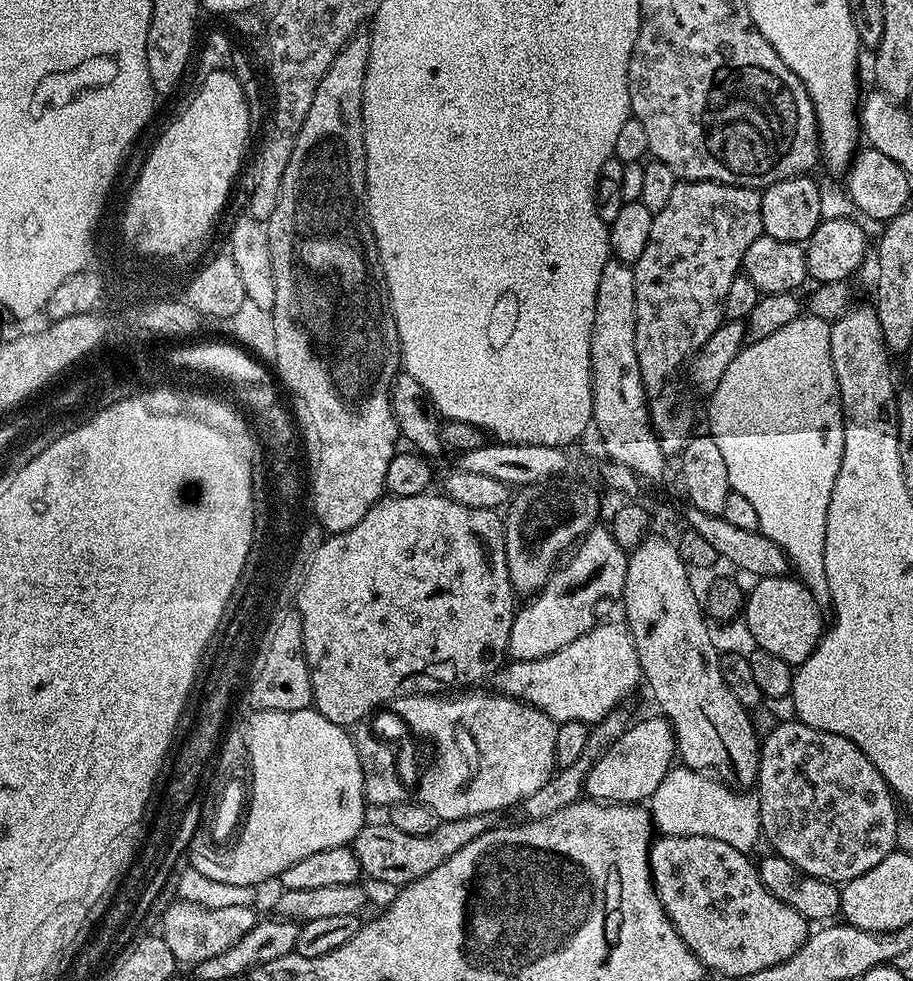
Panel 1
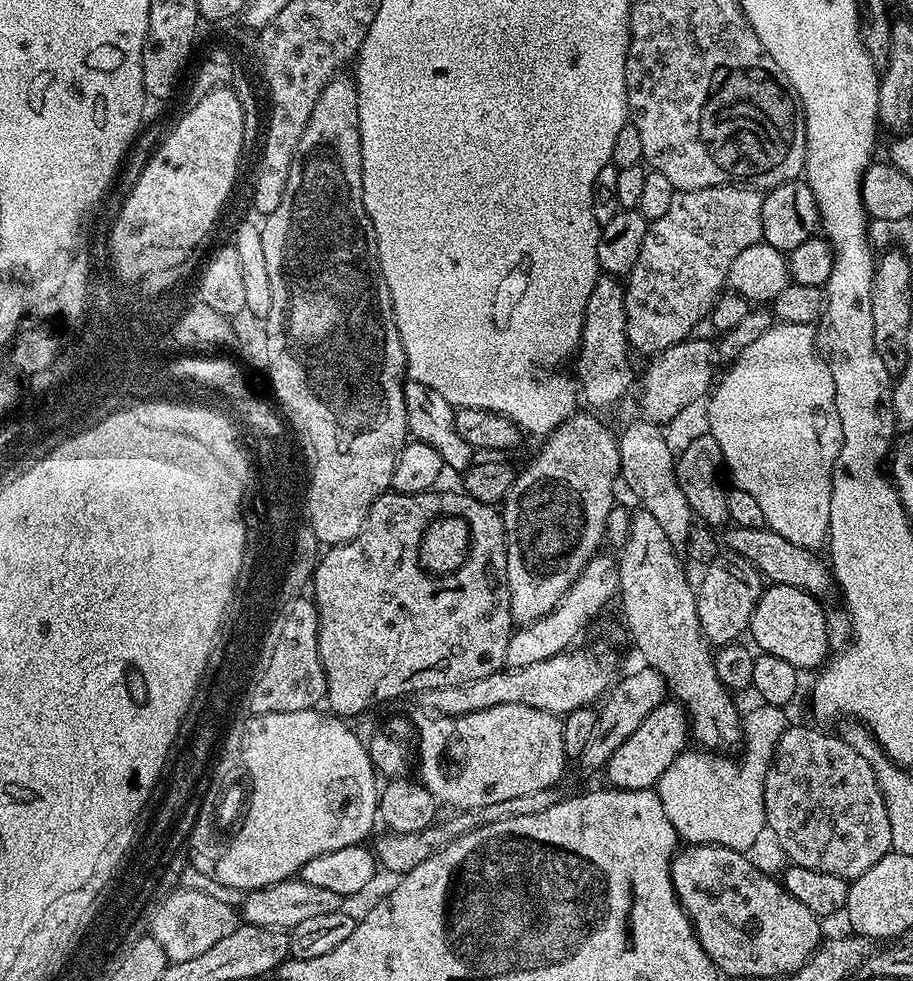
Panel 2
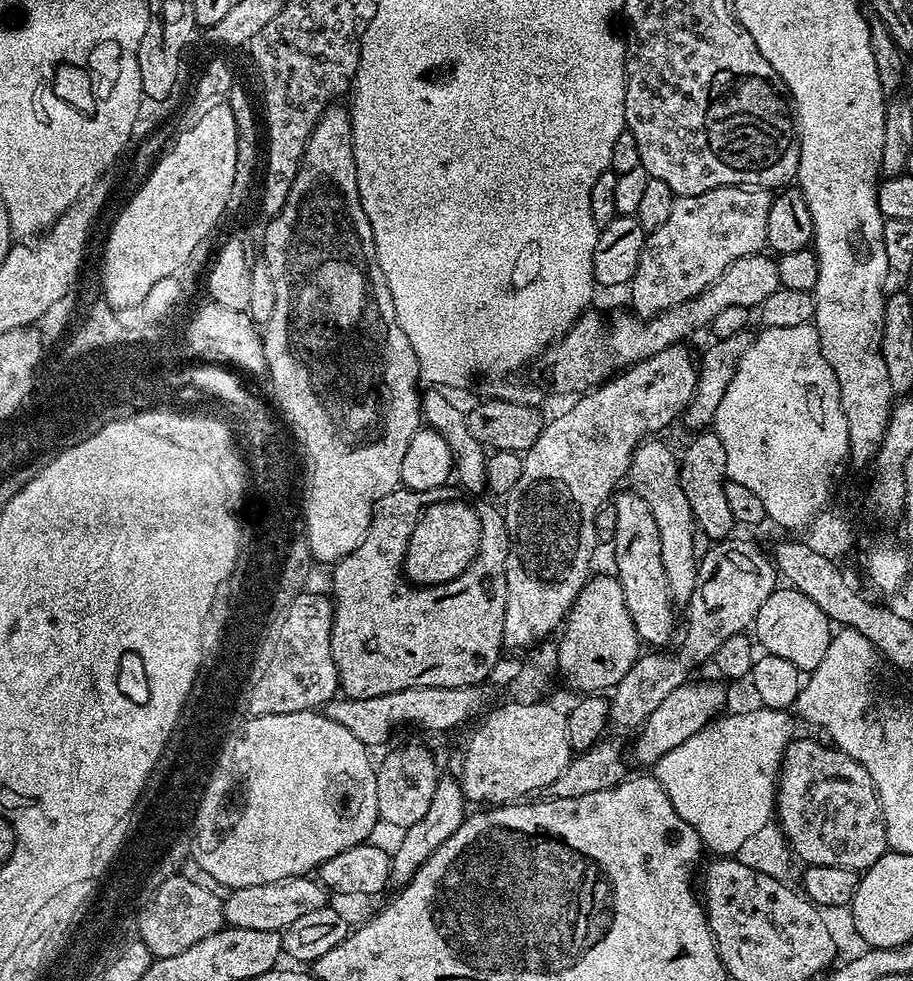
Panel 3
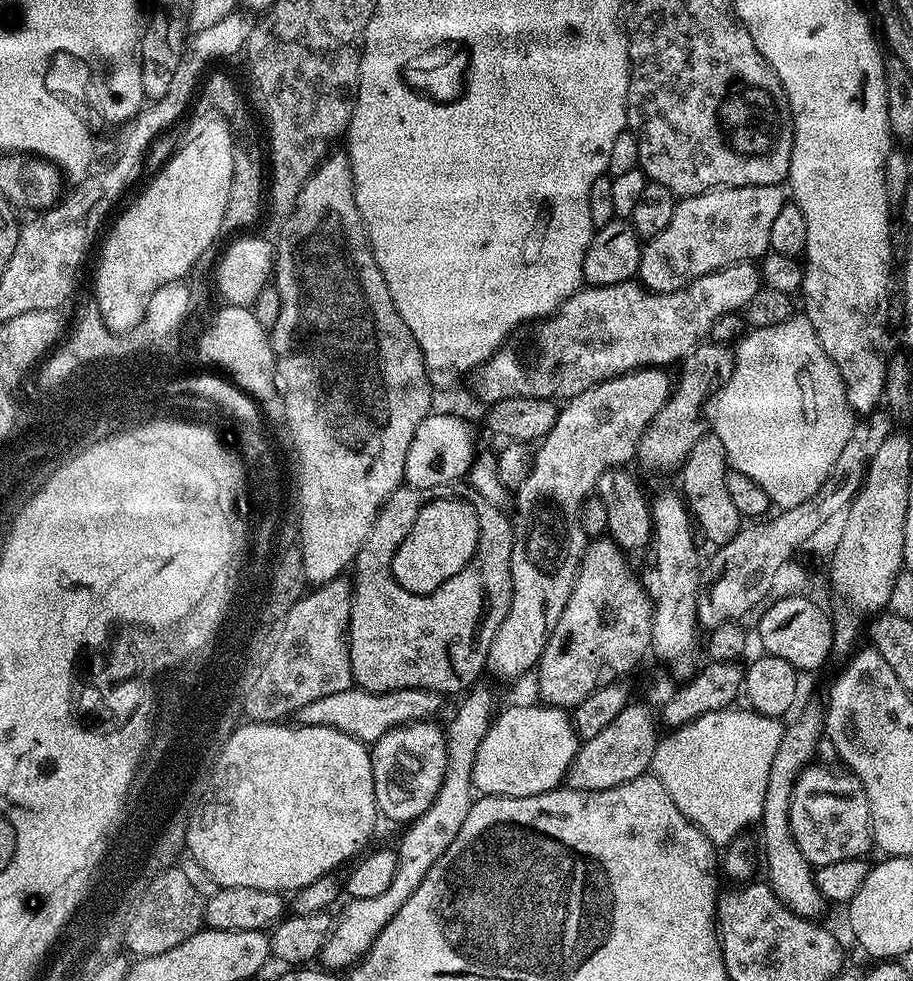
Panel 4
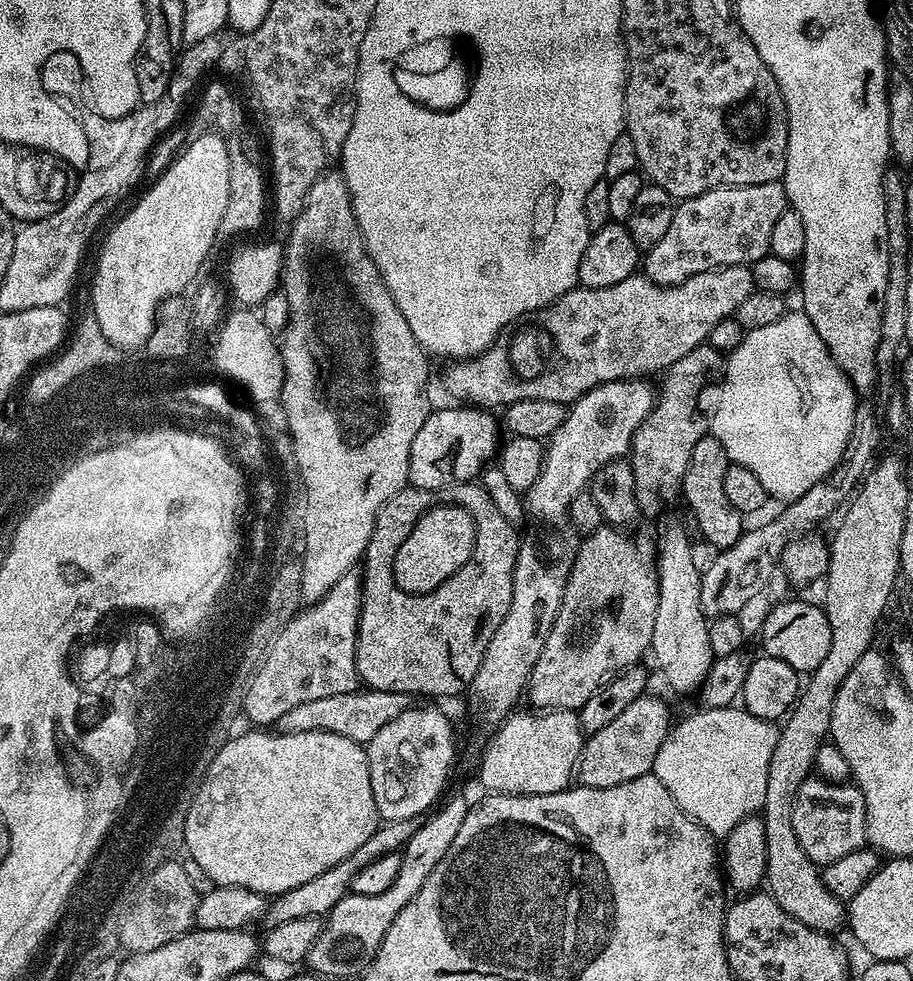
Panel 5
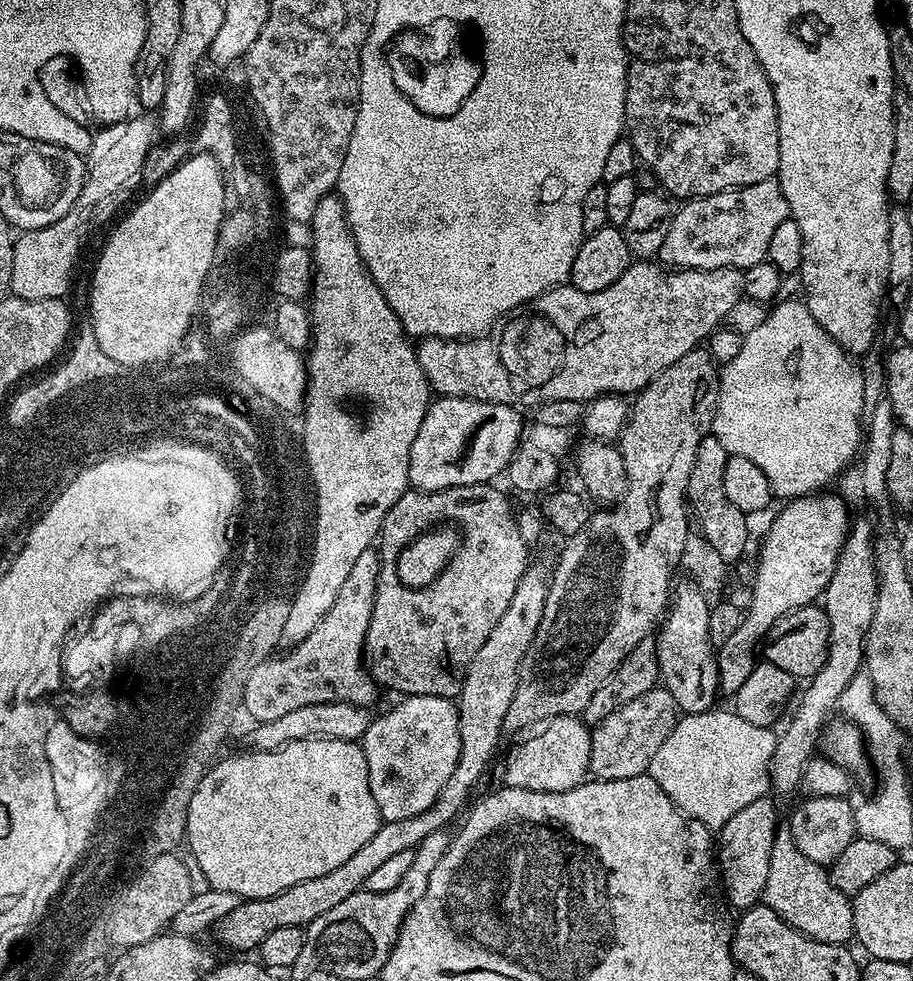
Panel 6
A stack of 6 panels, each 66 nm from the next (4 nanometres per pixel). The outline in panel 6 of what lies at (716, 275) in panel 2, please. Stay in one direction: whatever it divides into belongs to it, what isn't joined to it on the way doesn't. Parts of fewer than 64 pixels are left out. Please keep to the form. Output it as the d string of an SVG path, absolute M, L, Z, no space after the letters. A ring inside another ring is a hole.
M776 178L754 182L745 188L733 188L731 192L698 196L695 200L683 201L673 211L670 230L662 241L658 260L672 270L743 270L767 257L770 237L787 219L788 203Z

